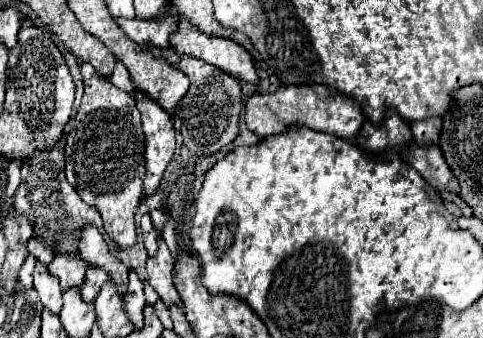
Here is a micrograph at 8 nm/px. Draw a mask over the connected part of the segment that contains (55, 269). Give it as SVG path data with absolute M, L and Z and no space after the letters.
M57 253L55 259L49 263L49 271L61 279L61 287L63 291L73 287L73 285L81 285L83 279L85 279L85 271L87 271L87 265L85 261L81 259L81 255L77 253L77 257L71 255L63 255L63 253Z

